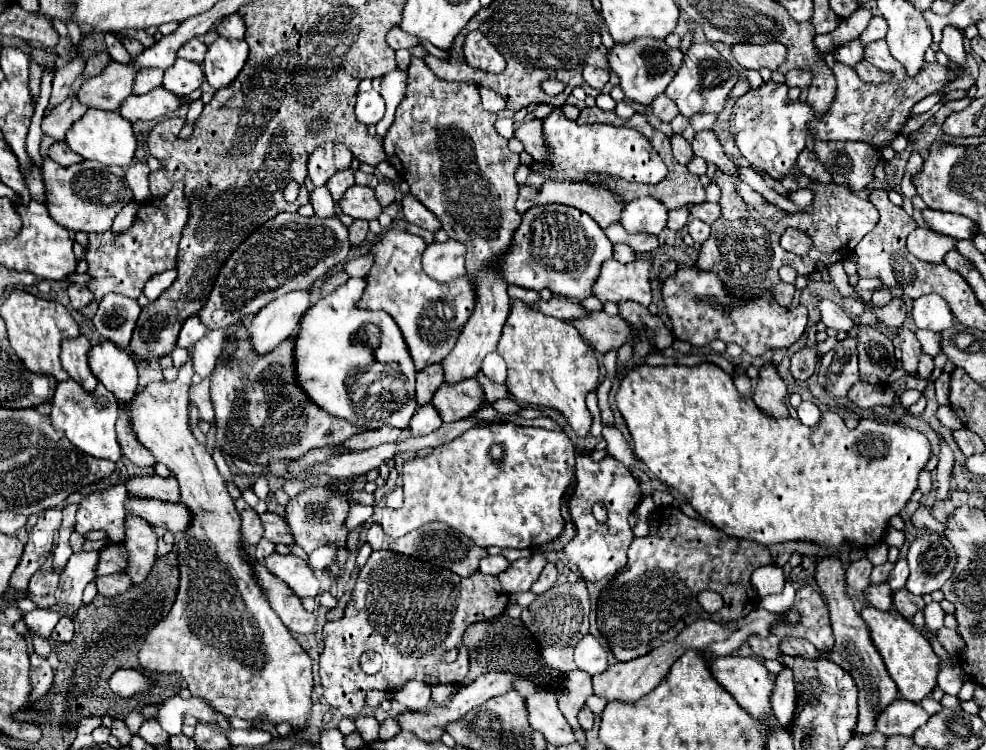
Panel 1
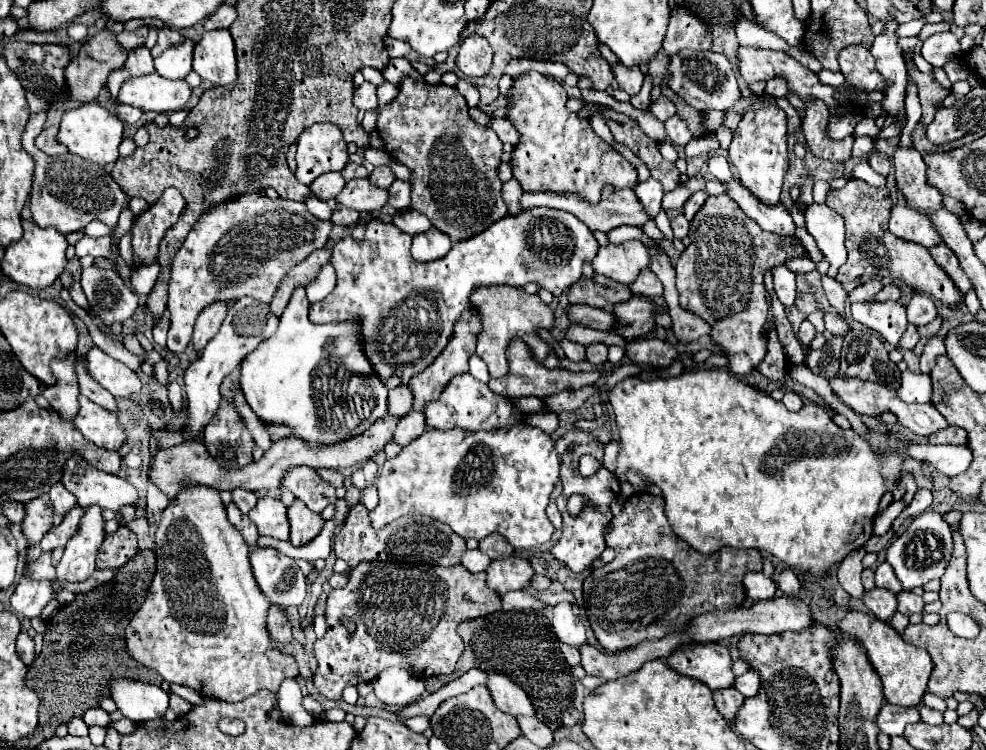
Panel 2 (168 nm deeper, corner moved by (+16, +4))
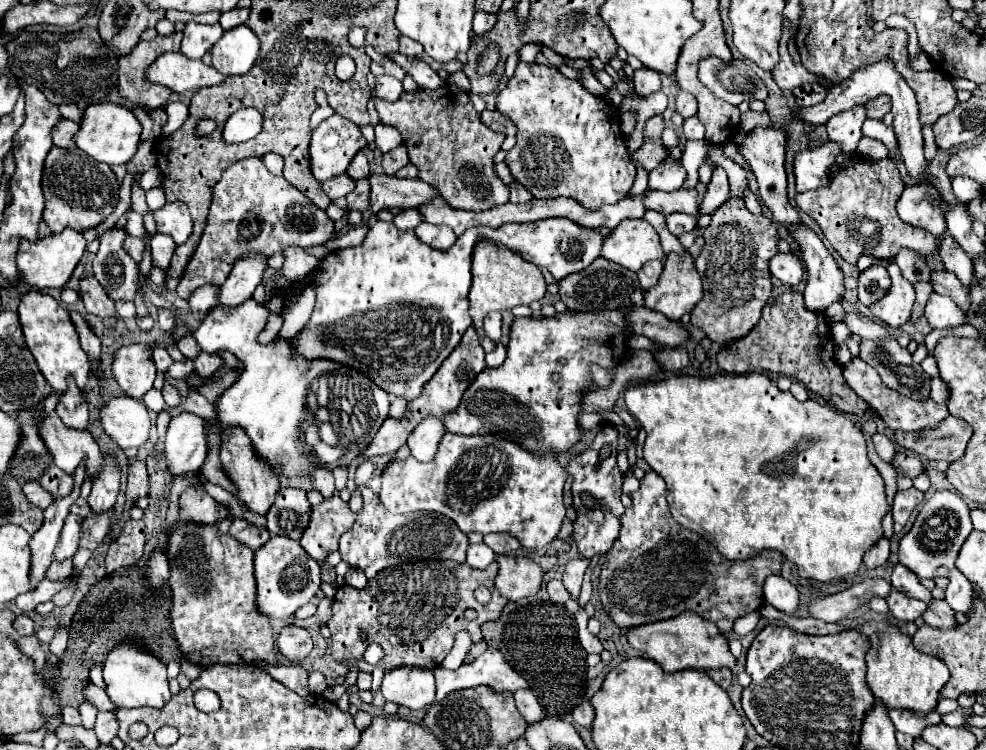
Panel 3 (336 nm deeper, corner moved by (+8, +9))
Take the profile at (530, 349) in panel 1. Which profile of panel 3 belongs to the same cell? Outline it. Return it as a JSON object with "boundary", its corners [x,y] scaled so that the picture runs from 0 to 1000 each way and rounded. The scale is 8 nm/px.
{"boundary":[[[487,323],[483,328],[483,336],[479,341],[479,384],[477,384],[477,421],[479,421],[479,432],[487,448],[487,461],[491,464],[491,469],[499,469],[503,467],[503,456],[495,453],[495,448],[491,448],[491,421],[495,416],[511,416],[511,413],[519,413],[527,405],[540,405],[540,403],[550,403],[550,397],[554,395],[554,376],[550,363],[529,347],[525,339],[499,325],[499,323]]]}

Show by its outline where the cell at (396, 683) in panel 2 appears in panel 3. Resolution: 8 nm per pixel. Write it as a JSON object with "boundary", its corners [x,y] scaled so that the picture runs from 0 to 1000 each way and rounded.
{"boundary":[[[400,891],[389,899],[387,925],[391,933],[424,947],[440,936],[440,899],[430,891]]]}

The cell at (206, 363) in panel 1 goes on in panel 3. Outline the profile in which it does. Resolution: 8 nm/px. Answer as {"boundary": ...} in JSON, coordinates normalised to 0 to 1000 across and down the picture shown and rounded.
{"boundary":[[[252,341],[237,352],[231,373],[223,381],[221,408],[237,411],[256,397],[266,365],[270,357],[270,347],[266,341]]]}

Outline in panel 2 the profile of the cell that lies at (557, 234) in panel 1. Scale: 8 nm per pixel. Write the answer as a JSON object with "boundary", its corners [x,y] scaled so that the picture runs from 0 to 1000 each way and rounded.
{"boundary":[[[542,276],[538,281],[529,281],[525,287],[513,287],[511,292],[503,295],[503,300],[497,300],[491,311],[487,313],[481,313],[477,319],[471,319],[471,321],[465,321],[456,337],[448,345],[442,345],[442,348],[436,348],[436,351],[426,351],[422,348],[418,340],[416,340],[416,313],[408,311],[402,300],[398,297],[387,297],[385,292],[375,292],[373,295],[373,305],[371,305],[371,316],[367,321],[361,321],[357,316],[351,316],[351,319],[345,319],[343,324],[347,327],[339,327],[339,337],[337,337],[337,353],[341,359],[341,367],[343,367],[343,377],[339,383],[339,388],[327,399],[325,404],[316,404],[314,407],[314,428],[316,431],[347,431],[347,428],[357,428],[357,425],[365,425],[365,449],[367,449],[367,465],[379,492],[379,497],[383,500],[383,505],[394,516],[394,519],[400,519],[400,516],[406,516],[406,513],[414,513],[414,508],[422,500],[422,497],[428,497],[448,468],[450,463],[454,460],[456,449],[458,449],[458,441],[460,441],[460,431],[465,428],[467,417],[475,409],[475,391],[481,385],[481,383],[487,383],[487,380],[523,380],[523,383],[531,383],[533,377],[548,377],[548,383],[556,385],[562,391],[562,396],[570,393],[570,388],[574,388],[580,377],[584,377],[590,367],[590,353],[594,348],[600,348],[602,340],[606,337],[606,324],[600,313],[600,308],[586,292],[582,289],[580,284],[574,284],[574,281],[566,281],[566,279],[556,279],[556,276]]]}

